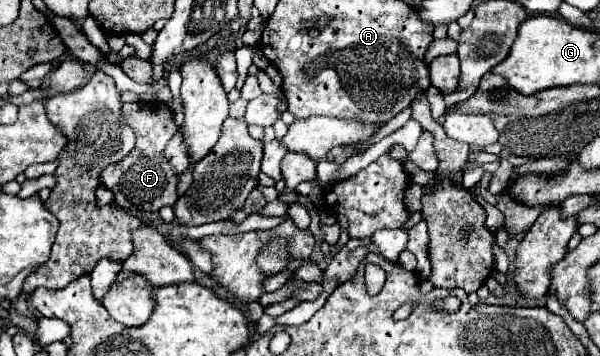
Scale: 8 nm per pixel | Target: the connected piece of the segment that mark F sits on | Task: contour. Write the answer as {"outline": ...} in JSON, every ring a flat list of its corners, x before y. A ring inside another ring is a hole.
{"outline":[[132,102,122,106,122,114,136,132,136,146,122,162,102,170,102,184,114,192,116,206,128,212,158,212,164,206,174,206,178,200,180,178,164,156,168,140,178,130,172,110,162,102]]}

